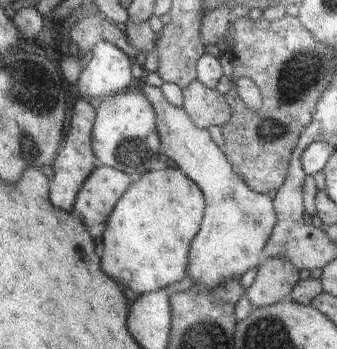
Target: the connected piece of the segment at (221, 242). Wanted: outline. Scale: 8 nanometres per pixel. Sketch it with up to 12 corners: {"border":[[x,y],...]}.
{"border":[[142,80],[162,154],[201,188],[207,214],[184,280],[215,291],[261,266],[276,226],[183,107]]}

